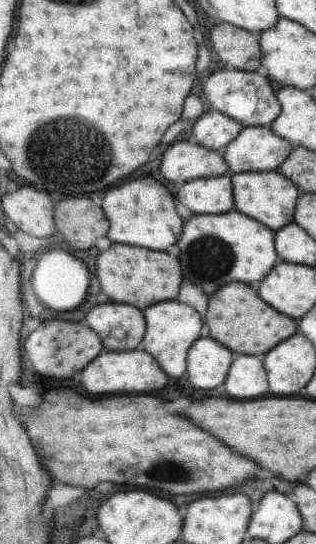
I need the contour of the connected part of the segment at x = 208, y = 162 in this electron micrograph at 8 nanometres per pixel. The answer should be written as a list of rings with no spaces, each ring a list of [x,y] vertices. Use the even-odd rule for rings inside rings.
[[[177,142],[161,156],[159,172],[171,182],[190,181],[226,175],[227,169],[221,151],[209,150],[199,144]]]

